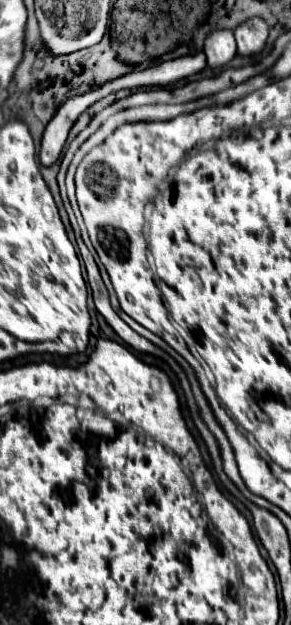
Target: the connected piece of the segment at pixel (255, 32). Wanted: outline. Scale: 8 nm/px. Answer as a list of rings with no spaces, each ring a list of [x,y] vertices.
[[[250,18],[250,20],[242,22],[240,26],[236,26],[234,38],[236,38],[236,44],[238,44],[238,52],[242,56],[256,54],[266,44],[268,24],[262,18]]]

